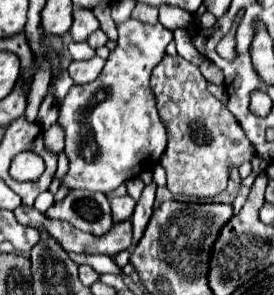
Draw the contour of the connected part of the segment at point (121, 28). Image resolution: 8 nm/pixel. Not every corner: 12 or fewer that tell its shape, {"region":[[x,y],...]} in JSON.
{"region":[[135,19],[59,105],[69,189],[109,193],[167,145],[149,77],[173,31]]}

